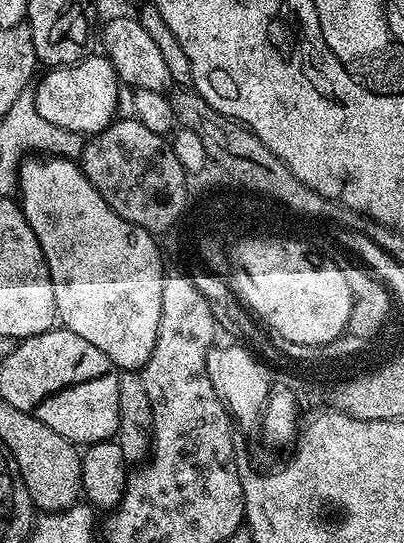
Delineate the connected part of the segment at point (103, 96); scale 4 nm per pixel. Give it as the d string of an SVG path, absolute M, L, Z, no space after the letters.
M88 56L74 66L48 69L47 75L34 83L37 112L41 112L49 124L57 124L57 128L65 128L74 134L94 136L116 121L121 81L106 56L95 57Z

